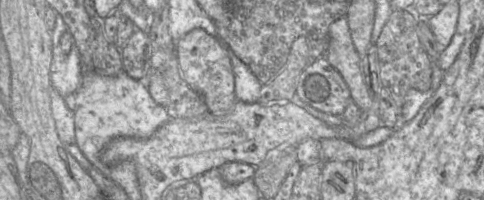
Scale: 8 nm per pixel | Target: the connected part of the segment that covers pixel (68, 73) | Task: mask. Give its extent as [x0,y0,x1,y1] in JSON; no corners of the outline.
[50,16,83,98]

